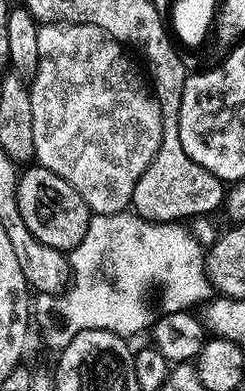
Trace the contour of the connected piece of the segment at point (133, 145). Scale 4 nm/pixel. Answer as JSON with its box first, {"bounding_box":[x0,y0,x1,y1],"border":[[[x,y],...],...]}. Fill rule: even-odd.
{"bounding_box":[29,21,163,215],"border":[[[58,21],[55,25],[39,24],[39,63],[37,70],[33,72],[29,85],[33,129],[35,131],[33,155],[36,164],[41,165],[47,171],[55,171],[55,175],[59,175],[59,179],[67,179],[67,183],[71,183],[71,187],[75,187],[75,191],[79,191],[83,203],[87,203],[90,214],[93,215],[126,212],[133,200],[135,183],[139,183],[139,175],[143,175],[143,171],[147,171],[151,159],[155,159],[155,151],[159,151],[159,143],[163,133],[163,119],[159,111],[159,103],[153,95],[146,74],[140,68],[137,70],[133,66],[132,60],[134,61],[134,58],[127,52],[125,45],[115,40],[114,37],[108,37],[103,30],[94,25],[76,25],[66,21]]]}

